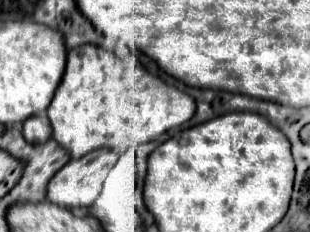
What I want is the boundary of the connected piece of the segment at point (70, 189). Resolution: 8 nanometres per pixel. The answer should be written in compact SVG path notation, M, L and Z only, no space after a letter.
M96 150L86 158L70 160L48 182L46 200L62 208L90 206L98 196L98 168L114 164L116 158L110 150Z

